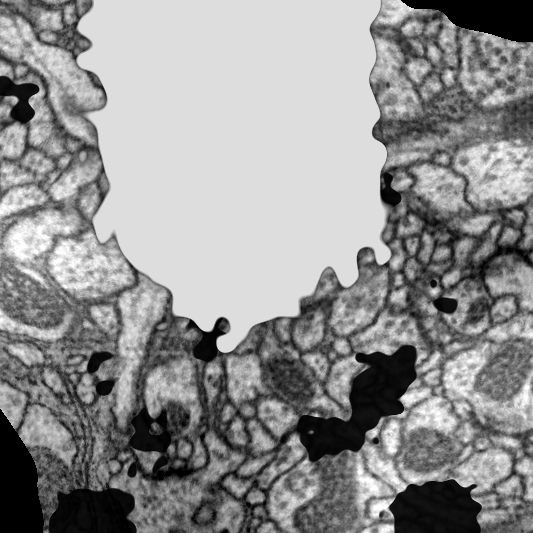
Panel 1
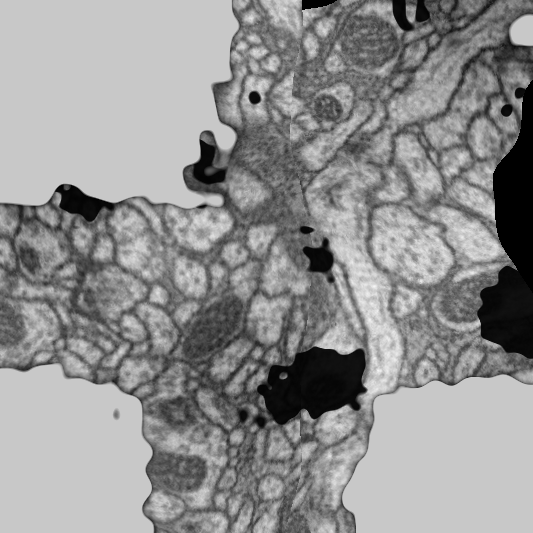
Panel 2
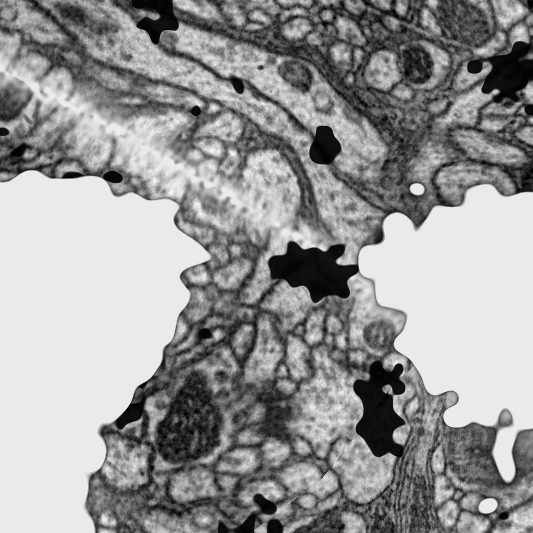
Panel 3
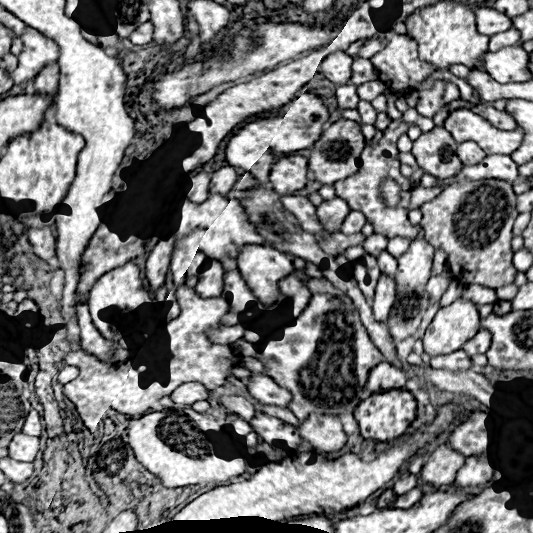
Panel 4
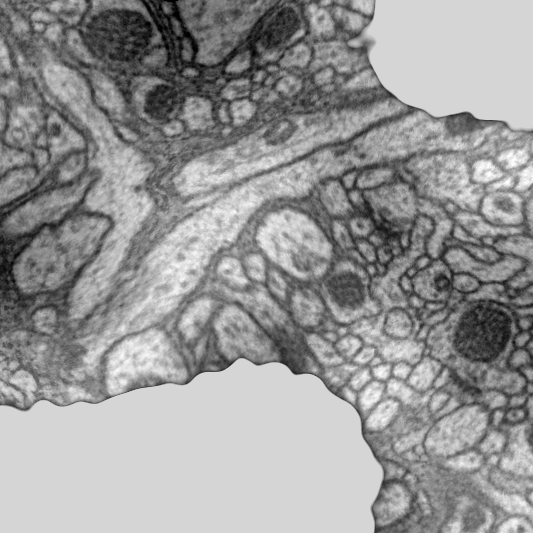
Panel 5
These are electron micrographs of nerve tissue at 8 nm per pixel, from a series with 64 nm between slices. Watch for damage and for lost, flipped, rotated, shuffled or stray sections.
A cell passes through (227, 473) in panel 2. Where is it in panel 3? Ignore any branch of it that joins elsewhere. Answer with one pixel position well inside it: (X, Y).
(242, 461)

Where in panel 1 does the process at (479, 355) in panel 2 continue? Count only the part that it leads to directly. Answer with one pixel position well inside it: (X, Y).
(52, 377)

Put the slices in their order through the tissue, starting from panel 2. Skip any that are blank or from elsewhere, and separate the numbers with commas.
2, 1, 4, 5, 3

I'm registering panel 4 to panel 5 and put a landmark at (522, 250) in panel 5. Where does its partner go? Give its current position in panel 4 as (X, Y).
(530, 113)

